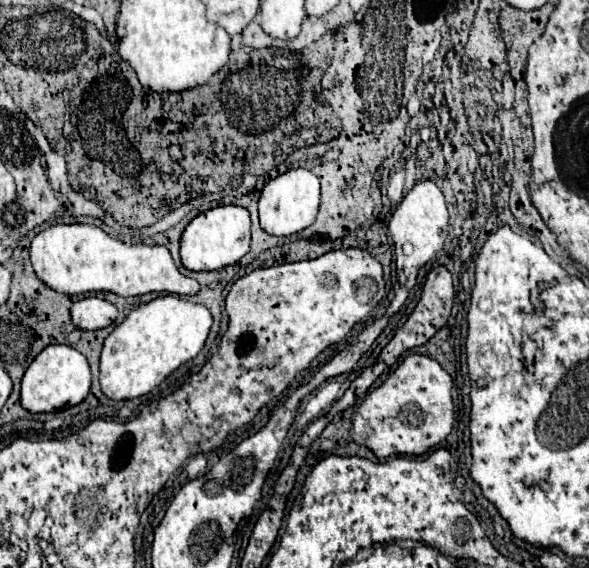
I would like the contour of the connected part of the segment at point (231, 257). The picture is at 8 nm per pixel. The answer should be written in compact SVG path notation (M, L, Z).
M217 206L197 214L181 236L181 262L187 270L219 270L239 262L251 244L249 212L241 206Z

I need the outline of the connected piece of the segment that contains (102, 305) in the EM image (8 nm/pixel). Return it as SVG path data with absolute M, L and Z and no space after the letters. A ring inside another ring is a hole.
M83 298L71 306L71 320L77 328L83 330L99 330L113 324L117 318L115 304L103 298Z

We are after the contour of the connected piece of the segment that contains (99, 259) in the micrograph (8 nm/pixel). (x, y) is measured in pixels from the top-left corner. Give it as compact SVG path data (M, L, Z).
M57 224L39 232L31 242L31 262L39 280L67 296L83 292L113 292L119 296L141 296L147 292L169 292L191 296L199 292L197 280L181 274L165 246L125 244L111 238L93 224Z

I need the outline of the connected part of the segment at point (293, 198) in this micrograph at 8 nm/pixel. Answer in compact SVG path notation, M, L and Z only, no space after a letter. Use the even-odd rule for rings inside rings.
M293 168L275 180L267 182L259 198L259 220L261 228L271 236L291 236L305 230L317 218L319 210L319 180L305 168Z

